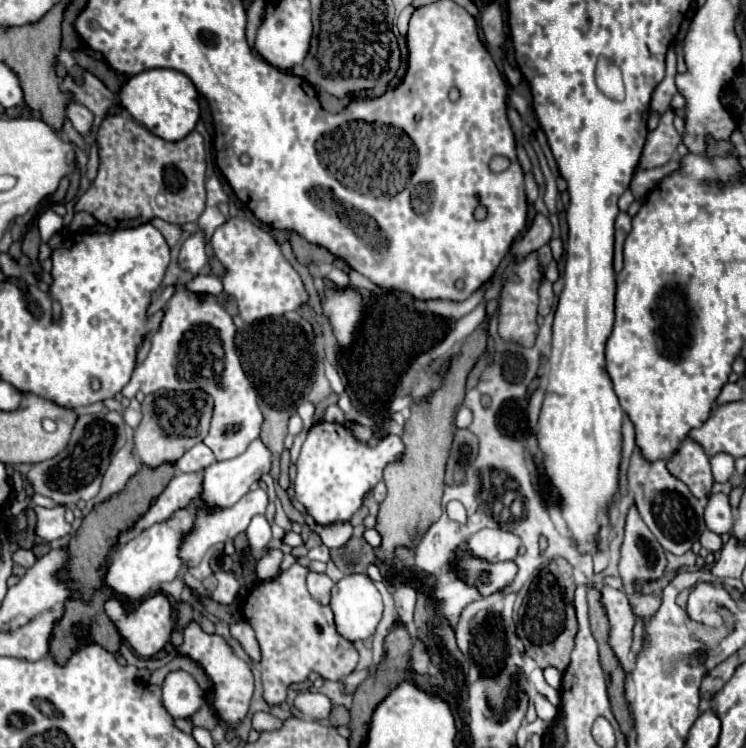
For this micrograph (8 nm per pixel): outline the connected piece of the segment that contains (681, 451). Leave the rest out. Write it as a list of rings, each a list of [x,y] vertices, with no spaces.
[[[692,438],[682,440],[678,450],[668,458],[666,468],[672,472],[672,476],[682,480],[698,500],[708,498],[714,480],[710,458],[698,442],[694,442]]]

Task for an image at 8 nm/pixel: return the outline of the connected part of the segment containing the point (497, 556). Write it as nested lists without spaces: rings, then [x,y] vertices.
[[[482,528],[474,536],[468,538],[470,552],[478,558],[486,558],[490,562],[514,560],[520,548],[520,538],[502,528]]]

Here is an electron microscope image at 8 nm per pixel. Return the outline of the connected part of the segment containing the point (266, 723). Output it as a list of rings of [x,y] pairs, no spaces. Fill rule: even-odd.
[[[256,712],[252,718],[252,728],[256,732],[266,732],[266,730],[278,730],[282,726],[282,720],[268,712]]]

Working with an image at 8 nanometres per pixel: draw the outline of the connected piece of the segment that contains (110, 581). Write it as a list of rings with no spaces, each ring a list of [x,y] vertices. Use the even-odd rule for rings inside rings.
[[[194,508],[178,510],[168,522],[154,524],[152,528],[144,530],[138,538],[130,540],[122,550],[116,550],[106,574],[102,578],[106,588],[112,590],[112,594],[120,600],[140,602],[140,600],[156,594],[158,586],[162,582],[174,580],[182,568],[182,560],[178,558],[178,546],[180,546],[184,534],[190,532],[194,514],[196,514]]]

